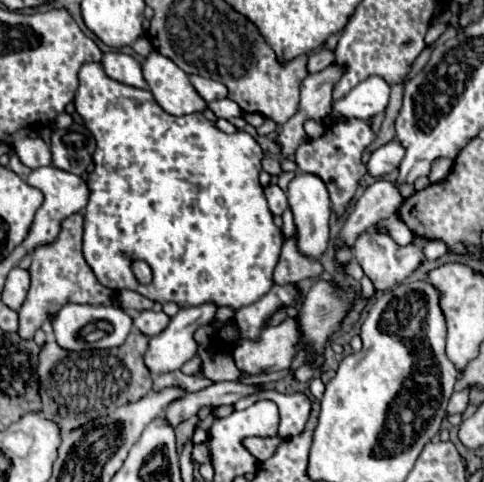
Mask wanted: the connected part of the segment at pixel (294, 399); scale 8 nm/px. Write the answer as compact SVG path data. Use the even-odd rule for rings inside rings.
M263 390L256 395L240 399L233 407L236 411L244 410L263 399L272 399L280 409L280 431L278 431L280 437L288 439L288 437L302 433L308 421L308 415L310 415L310 399L304 393L288 395L288 393L280 393L276 390Z

